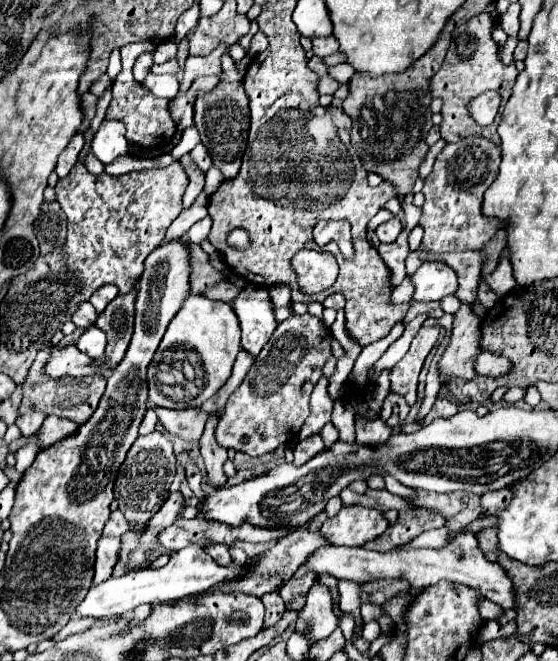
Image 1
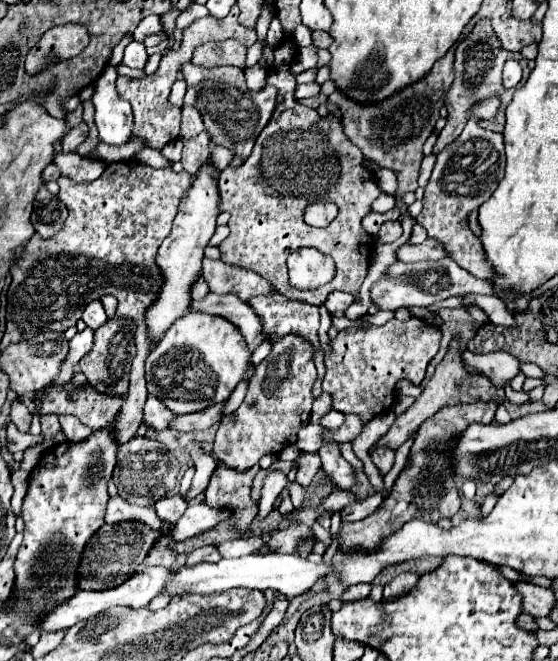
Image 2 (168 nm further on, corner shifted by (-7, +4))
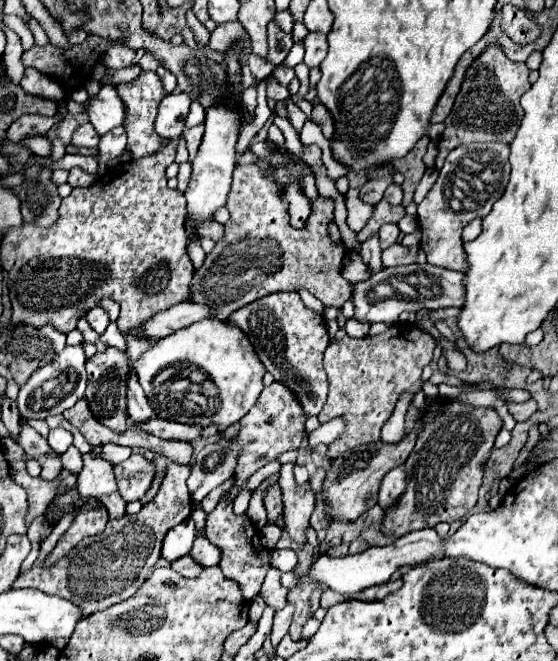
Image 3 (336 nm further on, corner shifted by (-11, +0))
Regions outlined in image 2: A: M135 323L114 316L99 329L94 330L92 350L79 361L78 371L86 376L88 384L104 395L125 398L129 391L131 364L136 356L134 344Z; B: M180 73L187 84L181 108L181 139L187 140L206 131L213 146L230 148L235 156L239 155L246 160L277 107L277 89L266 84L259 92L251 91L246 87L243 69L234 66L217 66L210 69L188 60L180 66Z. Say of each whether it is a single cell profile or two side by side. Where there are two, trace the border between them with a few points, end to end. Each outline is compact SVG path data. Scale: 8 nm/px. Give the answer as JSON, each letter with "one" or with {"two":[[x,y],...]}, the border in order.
{"A":"one","B":{"two":[[184,104],[191,105],[198,111],[205,130]]}}

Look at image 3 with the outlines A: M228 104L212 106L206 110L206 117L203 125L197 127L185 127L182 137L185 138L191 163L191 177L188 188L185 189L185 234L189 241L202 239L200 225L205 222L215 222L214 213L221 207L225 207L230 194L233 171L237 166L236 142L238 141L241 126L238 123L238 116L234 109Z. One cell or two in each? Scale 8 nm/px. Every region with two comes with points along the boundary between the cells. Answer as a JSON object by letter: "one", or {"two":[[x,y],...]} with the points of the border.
{"A":{"two":[[203,125],[202,138],[191,164]]}}

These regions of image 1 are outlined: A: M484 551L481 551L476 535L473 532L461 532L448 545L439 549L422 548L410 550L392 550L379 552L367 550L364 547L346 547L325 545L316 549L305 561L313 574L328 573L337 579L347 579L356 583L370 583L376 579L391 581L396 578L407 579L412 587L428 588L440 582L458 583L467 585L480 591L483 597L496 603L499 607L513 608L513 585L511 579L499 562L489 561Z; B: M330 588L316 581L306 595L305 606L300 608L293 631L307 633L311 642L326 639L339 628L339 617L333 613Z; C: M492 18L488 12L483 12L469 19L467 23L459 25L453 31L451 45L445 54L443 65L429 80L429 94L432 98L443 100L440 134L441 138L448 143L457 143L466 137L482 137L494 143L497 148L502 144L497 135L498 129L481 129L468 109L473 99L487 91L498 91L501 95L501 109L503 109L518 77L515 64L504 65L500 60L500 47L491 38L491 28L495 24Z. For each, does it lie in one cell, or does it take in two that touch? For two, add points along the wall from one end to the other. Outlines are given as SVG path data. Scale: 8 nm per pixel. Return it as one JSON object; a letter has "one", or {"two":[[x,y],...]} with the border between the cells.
{"A":"one","B":"one","C":"one"}

